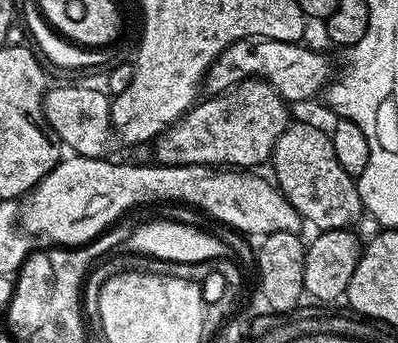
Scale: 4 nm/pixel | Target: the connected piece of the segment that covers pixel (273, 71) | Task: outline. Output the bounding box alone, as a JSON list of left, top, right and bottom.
[204,38,318,103]

